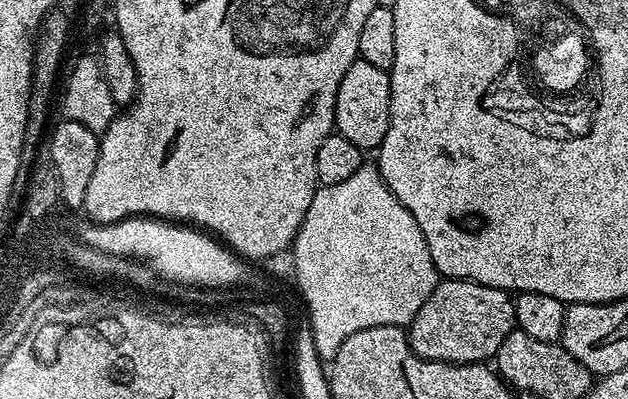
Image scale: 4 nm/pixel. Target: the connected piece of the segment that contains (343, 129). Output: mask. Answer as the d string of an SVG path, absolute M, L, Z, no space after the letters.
M357 58L349 69L345 69L345 77L341 77L341 85L337 89L337 105L335 106L335 131L345 141L353 141L364 152L370 152L381 145L385 133L389 129L389 109L391 108L391 77L377 65L369 65L369 61Z

